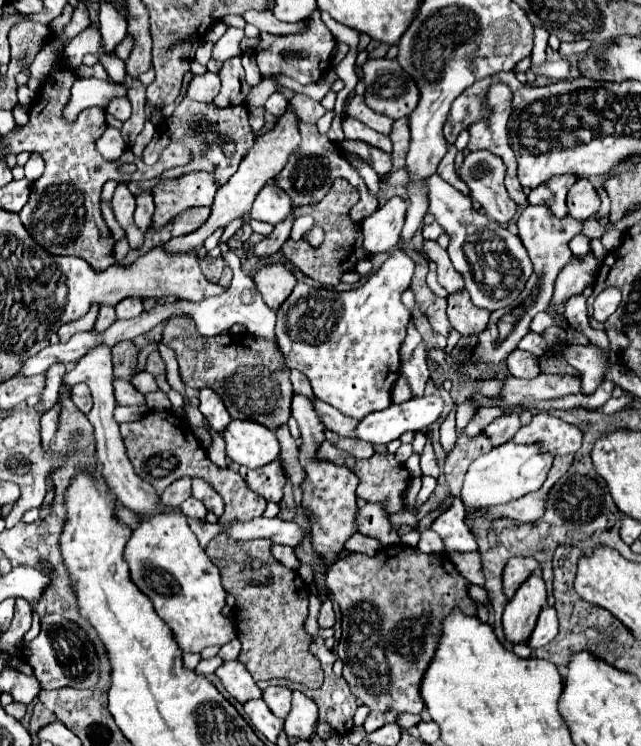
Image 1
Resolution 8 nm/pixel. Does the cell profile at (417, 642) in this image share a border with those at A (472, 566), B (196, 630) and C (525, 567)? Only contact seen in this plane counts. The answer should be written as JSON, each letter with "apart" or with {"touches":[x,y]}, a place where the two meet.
{"A":{"touches":[457,569]},"B":"apart","C":"apart"}

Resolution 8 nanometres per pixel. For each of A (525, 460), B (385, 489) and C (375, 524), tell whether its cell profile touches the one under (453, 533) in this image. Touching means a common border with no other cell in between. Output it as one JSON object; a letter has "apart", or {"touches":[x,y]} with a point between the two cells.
{"A":{"touches":[463,504]},"B":"apart","C":"apart"}

